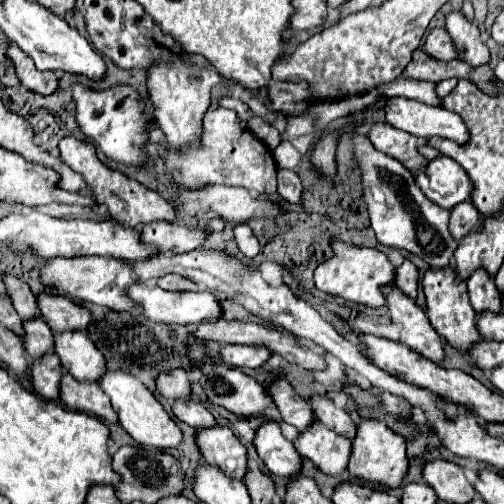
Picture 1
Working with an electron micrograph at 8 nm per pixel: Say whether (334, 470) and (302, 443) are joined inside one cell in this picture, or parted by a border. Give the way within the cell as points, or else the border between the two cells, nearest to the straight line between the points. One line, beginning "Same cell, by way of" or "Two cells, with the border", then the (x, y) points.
Same cell, by way of (319, 455)

